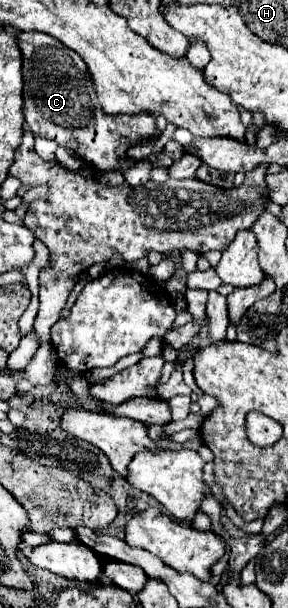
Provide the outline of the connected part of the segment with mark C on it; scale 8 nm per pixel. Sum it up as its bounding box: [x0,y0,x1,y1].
[18,31,158,173]

